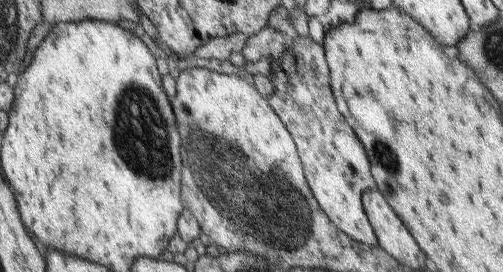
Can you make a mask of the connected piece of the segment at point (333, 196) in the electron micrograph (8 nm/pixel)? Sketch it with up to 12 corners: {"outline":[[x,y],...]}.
{"outline":[[297,36],[265,100],[291,135],[316,203],[360,243],[374,190],[336,109],[323,46]]}

